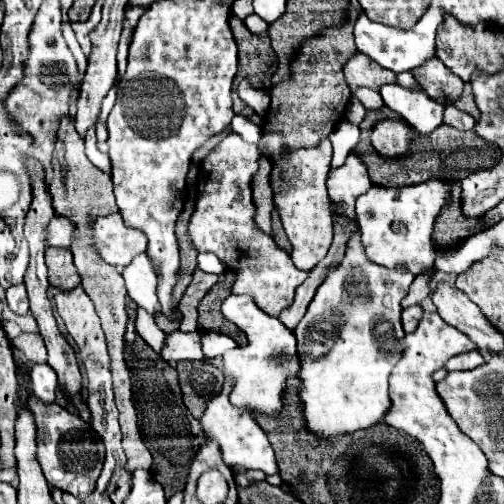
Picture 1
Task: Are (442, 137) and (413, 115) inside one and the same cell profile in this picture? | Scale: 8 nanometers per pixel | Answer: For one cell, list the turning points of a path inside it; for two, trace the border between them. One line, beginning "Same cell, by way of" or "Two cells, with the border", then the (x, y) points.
Two cells, with the border (410, 129), (417, 131), (421, 136), (429, 137), (437, 128), (440, 128), (444, 123)

